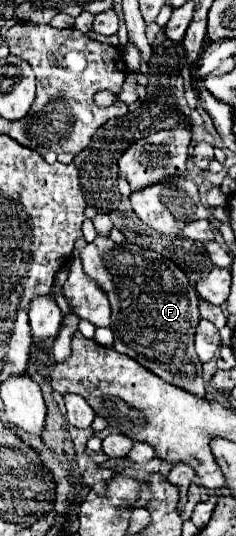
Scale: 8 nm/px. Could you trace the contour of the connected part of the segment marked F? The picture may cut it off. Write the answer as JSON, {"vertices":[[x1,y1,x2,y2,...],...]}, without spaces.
{"vertices":[[97,236,93,242,89,242,81,250,81,262,83,262,83,272,95,280,101,290,107,294,109,304,111,304,111,330,115,334,115,344,113,348,121,354,131,356,139,364,143,364,147,370,163,378,165,382,183,388,185,392,191,392,193,396,205,398,205,384,201,376,201,362,195,354,193,348,193,336,195,328,199,324,199,296,195,292,195,286,187,280,185,272,171,262,169,258,161,256,155,250,141,248,137,244,115,244,109,236]]}

